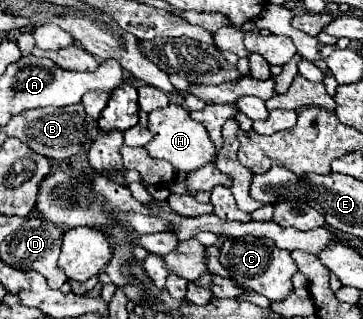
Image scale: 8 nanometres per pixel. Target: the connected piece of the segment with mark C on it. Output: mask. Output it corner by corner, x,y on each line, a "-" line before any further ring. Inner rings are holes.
244,236
244,238
228,238
220,248
222,266
230,272
230,278
244,288
252,288
254,292
266,296
268,300
284,300
288,292
292,292
292,276
296,274
296,264
288,250
280,250
274,242

